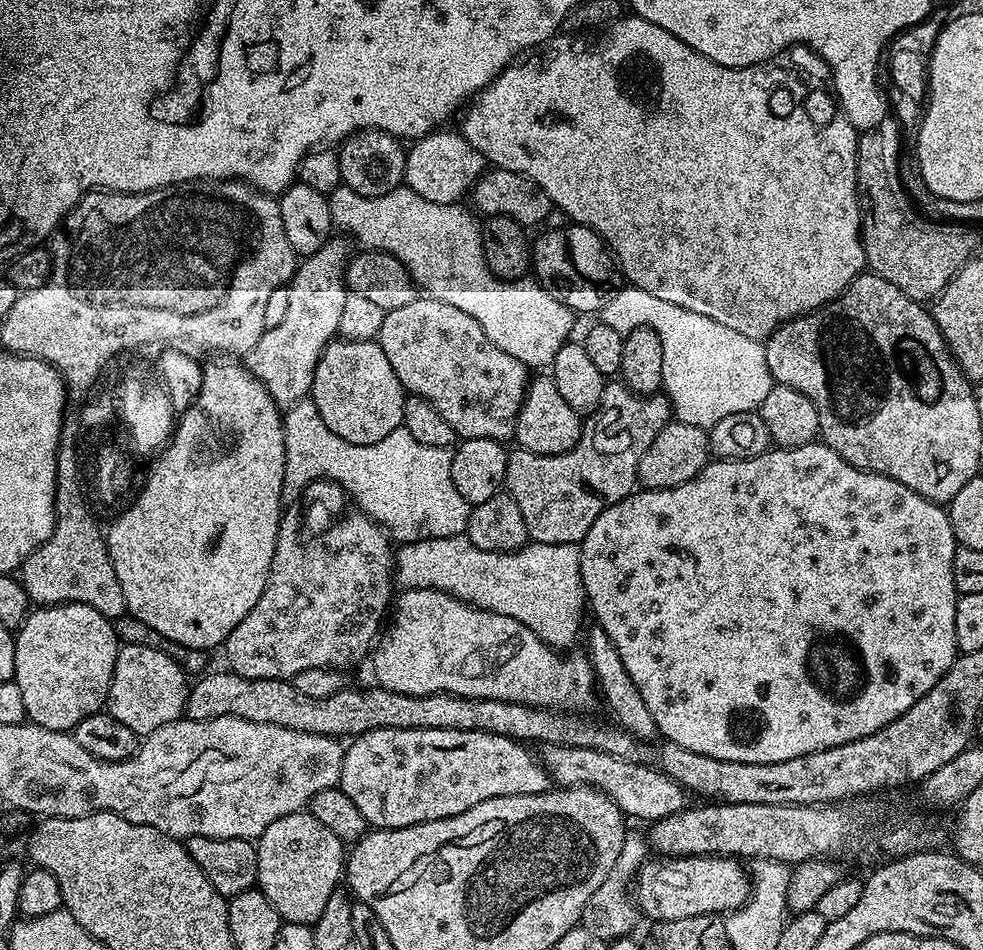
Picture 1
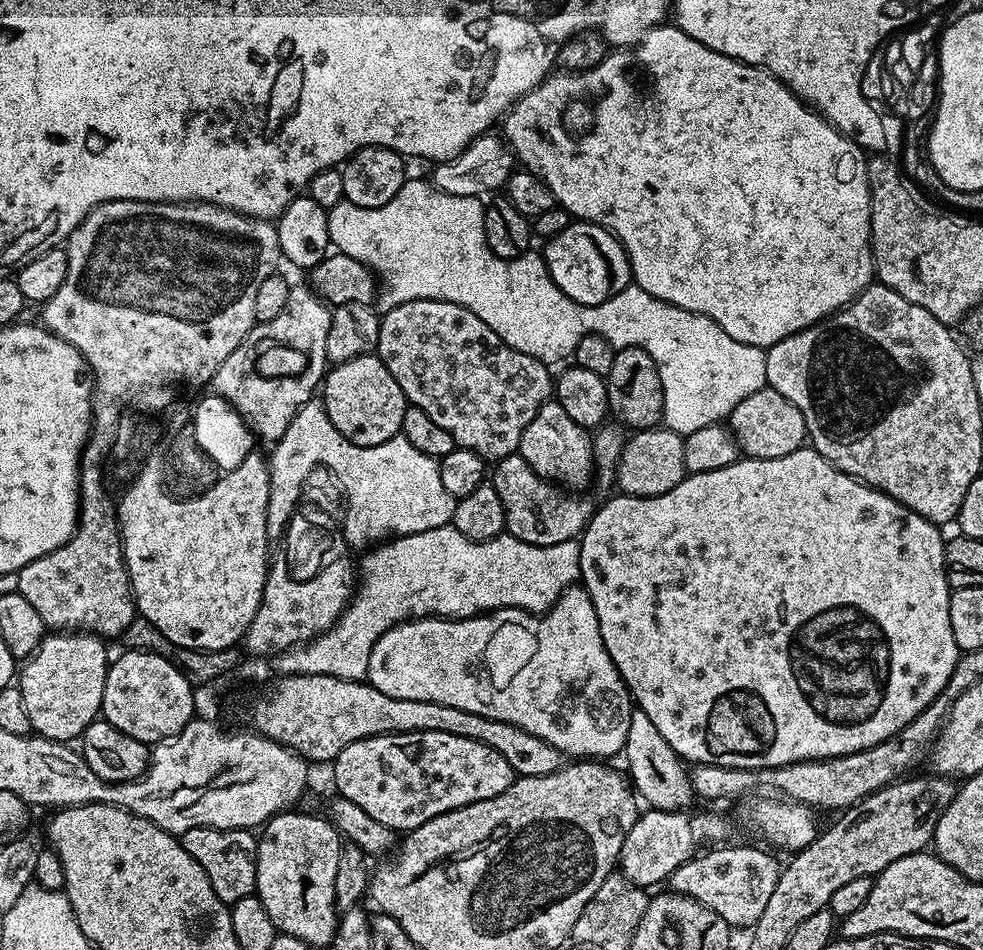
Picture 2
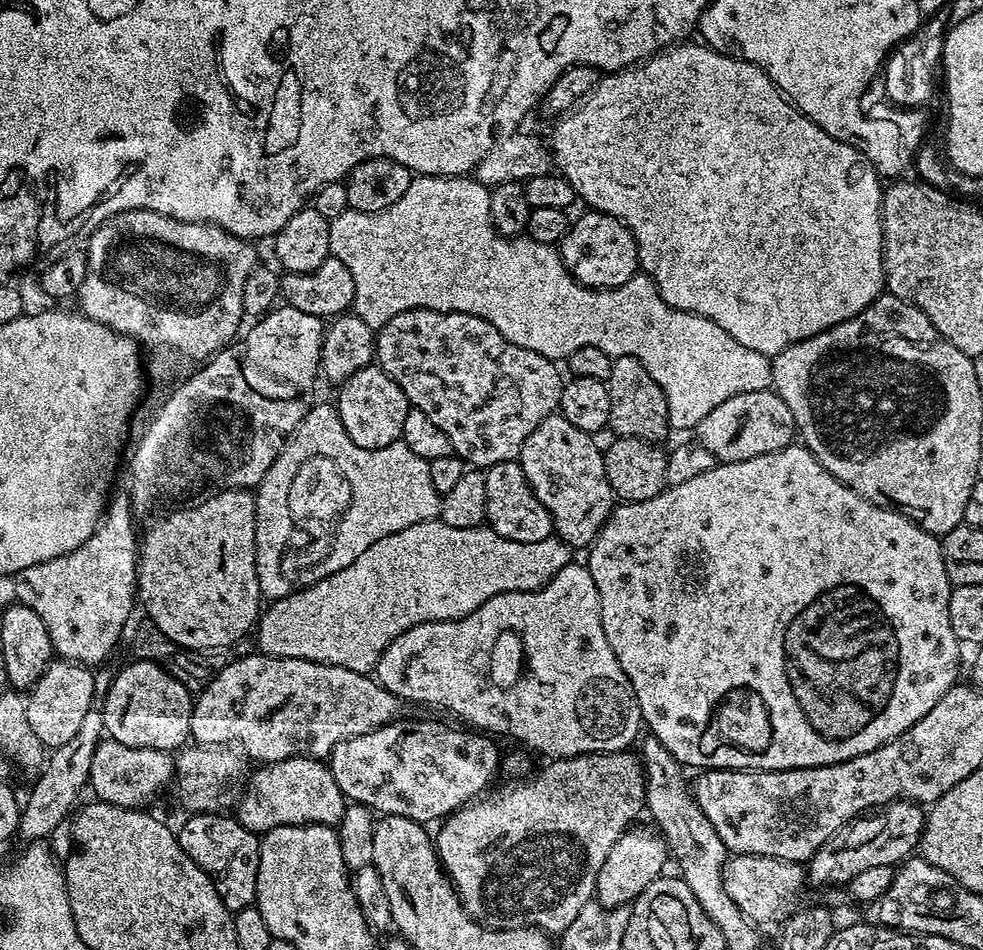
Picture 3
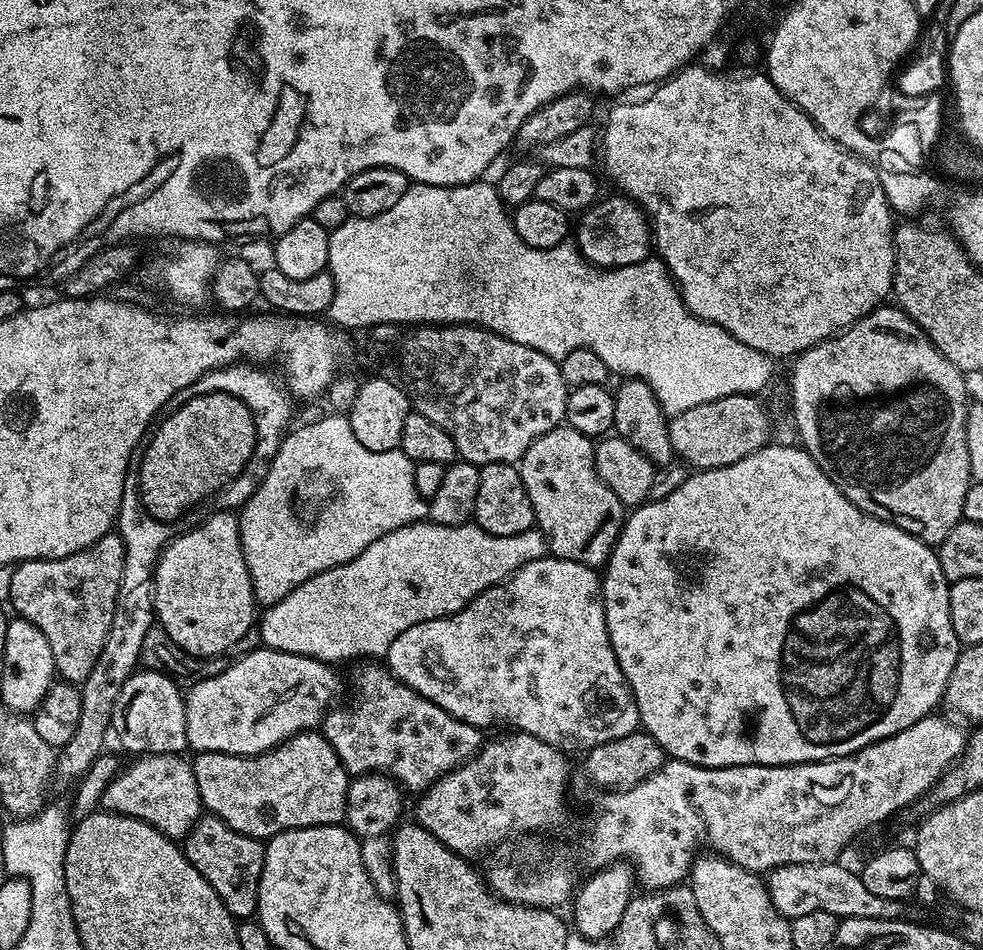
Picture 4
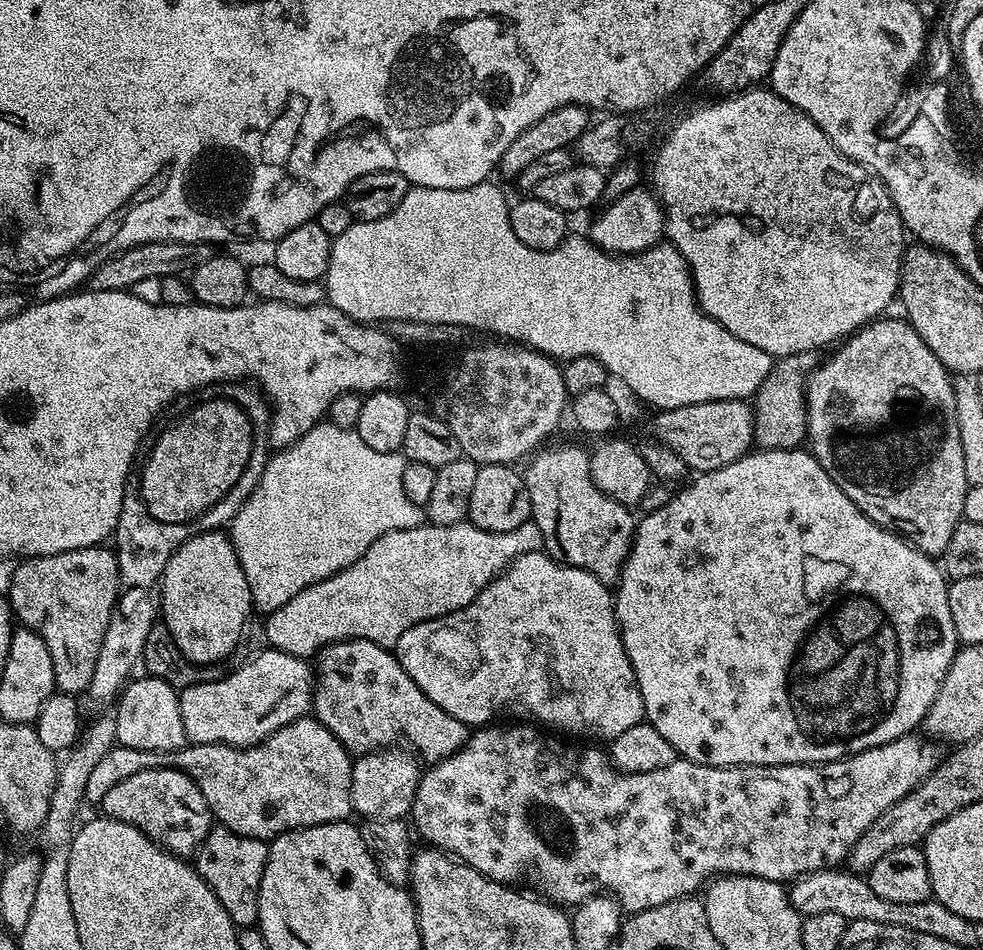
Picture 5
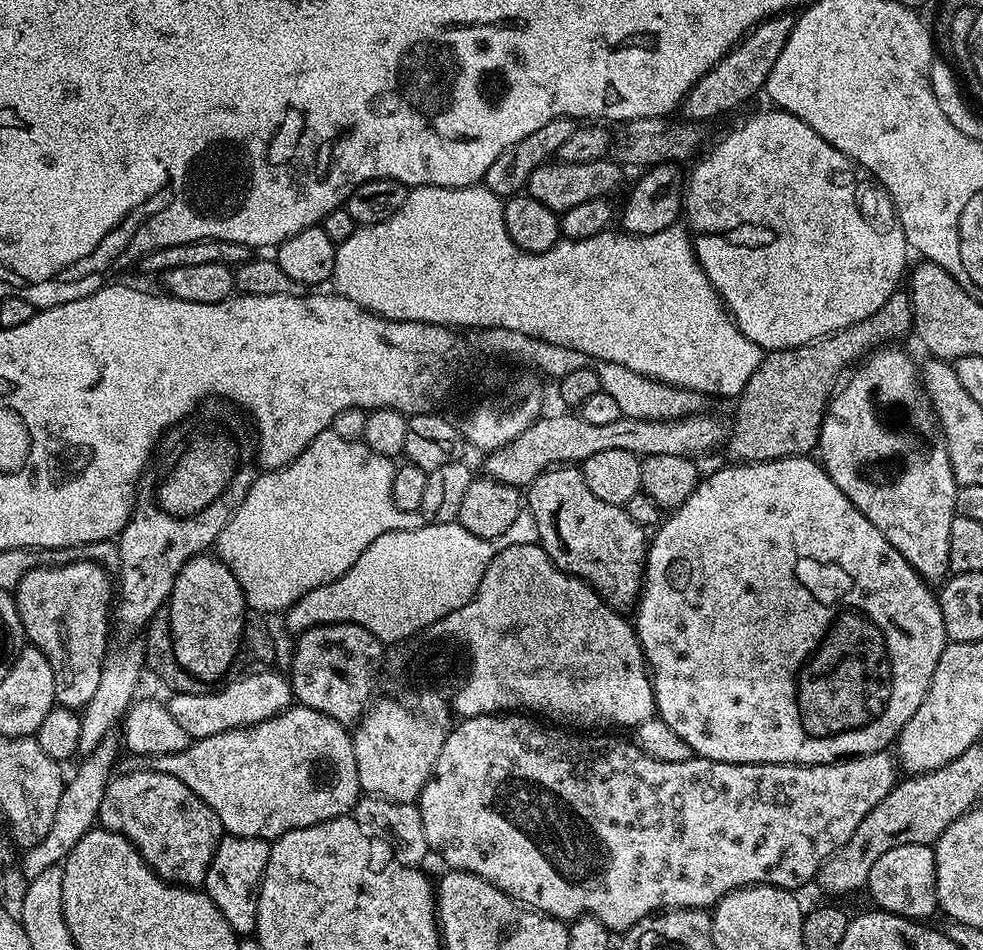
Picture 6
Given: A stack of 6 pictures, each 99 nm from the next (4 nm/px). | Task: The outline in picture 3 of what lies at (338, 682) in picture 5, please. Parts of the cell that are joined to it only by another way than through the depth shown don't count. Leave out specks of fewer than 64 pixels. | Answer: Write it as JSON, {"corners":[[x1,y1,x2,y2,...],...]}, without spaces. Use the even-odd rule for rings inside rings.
{"corners":[[401,718,378,730,370,730,370,734,358,734,338,742,326,763,345,801,364,804,376,814,401,816,421,822,440,822,451,816,456,809,473,803,485,791,483,788,495,778,496,771,499,773,502,768,502,752,496,749,497,741,491,735,460,728,451,728,440,720]]}

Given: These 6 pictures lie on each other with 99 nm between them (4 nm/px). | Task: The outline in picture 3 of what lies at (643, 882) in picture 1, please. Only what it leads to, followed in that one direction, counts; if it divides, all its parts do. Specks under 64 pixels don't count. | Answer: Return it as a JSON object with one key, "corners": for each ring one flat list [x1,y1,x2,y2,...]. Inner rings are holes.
{"corners":[[733,855,724,866,722,879,726,894,730,894,734,906,742,910,745,920,757,925,768,924,775,916,783,917,797,903,796,895,806,885,806,868,795,860]]}

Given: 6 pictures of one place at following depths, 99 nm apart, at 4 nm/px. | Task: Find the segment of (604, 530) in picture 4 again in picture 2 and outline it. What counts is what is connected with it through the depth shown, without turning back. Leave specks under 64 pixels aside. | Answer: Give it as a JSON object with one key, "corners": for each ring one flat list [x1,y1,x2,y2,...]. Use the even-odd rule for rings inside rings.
{"corners":[[555,398,544,404,535,418,522,430,522,442,518,449,518,455,526,458,535,472,543,480,551,480,557,486,563,486,568,490,580,490,592,480,594,473,594,440,589,429,578,426,574,418,562,410,562,406]]}

